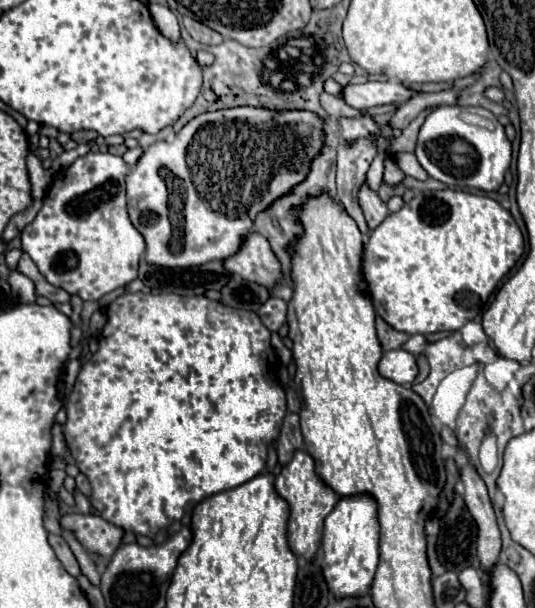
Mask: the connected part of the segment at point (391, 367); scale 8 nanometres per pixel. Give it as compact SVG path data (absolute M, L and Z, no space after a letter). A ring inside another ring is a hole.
M389 350L379 362L379 374L395 384L411 384L417 376L415 356L407 350Z

